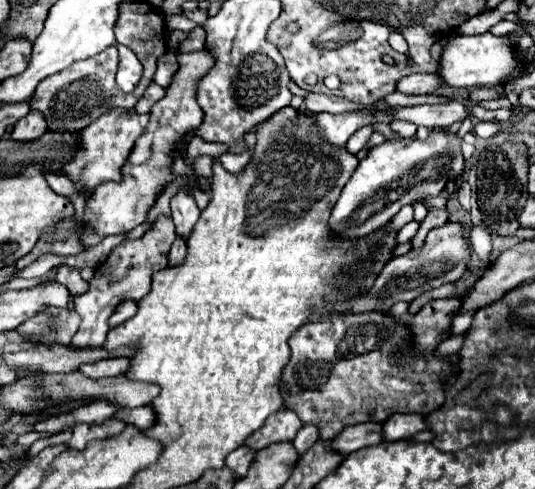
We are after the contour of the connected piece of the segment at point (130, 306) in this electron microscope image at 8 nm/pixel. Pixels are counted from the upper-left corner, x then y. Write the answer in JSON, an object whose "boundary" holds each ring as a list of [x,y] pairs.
{"boundary":[[[124,300],[124,302],[116,308],[116,312],[110,316],[108,324],[114,328],[114,326],[126,322],[128,318],[132,318],[134,314],[136,314],[136,302],[134,302],[134,300]]]}

